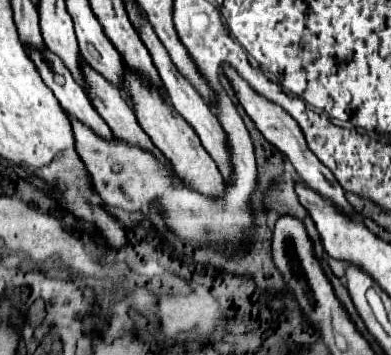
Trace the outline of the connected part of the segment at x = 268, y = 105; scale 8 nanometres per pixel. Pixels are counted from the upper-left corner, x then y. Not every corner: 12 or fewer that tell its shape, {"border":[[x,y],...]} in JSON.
{"border":[[229,63],[223,73],[263,137],[303,183],[351,213],[345,191],[307,147],[297,121]]}

